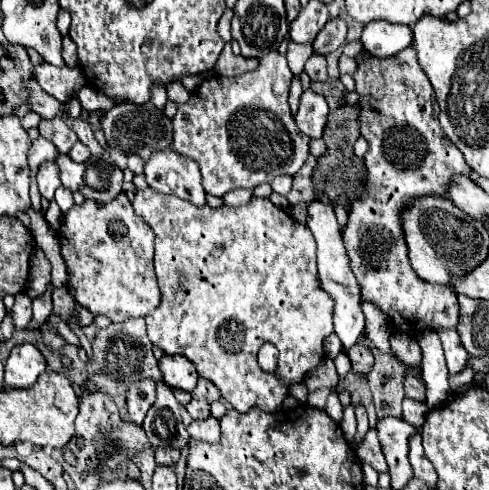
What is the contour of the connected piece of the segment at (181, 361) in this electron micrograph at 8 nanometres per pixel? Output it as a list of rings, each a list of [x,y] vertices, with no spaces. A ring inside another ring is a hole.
[[[164,354],[158,364],[160,364],[160,370],[162,370],[162,380],[170,388],[178,388],[178,390],[184,390],[184,392],[194,390],[194,386],[198,382],[198,372],[186,356]]]

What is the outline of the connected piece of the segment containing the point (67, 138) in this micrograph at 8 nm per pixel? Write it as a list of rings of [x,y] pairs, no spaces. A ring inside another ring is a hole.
[[[56,116],[56,118],[52,118],[52,120],[40,120],[40,124],[38,124],[38,132],[40,132],[40,136],[44,136],[46,140],[50,140],[54,146],[56,146],[56,150],[60,152],[60,154],[68,154],[70,152],[70,148],[76,144],[76,132],[68,126],[68,122],[64,120],[64,118],[60,118],[60,116]]]

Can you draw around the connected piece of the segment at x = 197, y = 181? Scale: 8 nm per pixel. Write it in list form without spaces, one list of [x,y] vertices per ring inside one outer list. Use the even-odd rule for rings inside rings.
[[[172,148],[154,152],[144,166],[144,176],[146,182],[162,194],[174,194],[192,202],[194,206],[206,204],[198,164],[188,156],[174,152]]]

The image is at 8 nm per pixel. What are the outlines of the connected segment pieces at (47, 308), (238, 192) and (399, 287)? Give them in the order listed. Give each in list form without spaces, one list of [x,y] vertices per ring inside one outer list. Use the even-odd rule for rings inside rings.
[[[48,286],[48,292],[44,296],[32,300],[32,320],[26,326],[26,330],[38,330],[50,314],[52,314],[52,286]]]
[[[236,189],[232,192],[226,193],[222,200],[225,205],[230,206],[242,206],[246,205],[253,196],[253,191],[251,189]]]
[[[412,44],[390,58],[380,60],[380,58],[360,52],[356,60],[358,60],[358,70],[354,72],[354,80],[356,80],[356,92],[362,96],[360,134],[370,144],[364,156],[364,162],[368,168],[368,182],[366,182],[364,194],[348,210],[348,224],[344,228],[344,244],[350,256],[352,272],[356,272],[356,278],[360,280],[360,286],[362,286],[362,300],[370,300],[380,310],[384,310],[392,318],[394,328],[398,332],[416,336],[424,330],[454,328],[458,320],[456,292],[452,292],[452,288],[432,286],[420,280],[416,272],[412,272],[412,266],[408,264],[404,232],[400,232],[400,206],[424,194],[444,196],[442,188],[448,188],[448,176],[456,176],[456,172],[468,176],[472,168],[468,168],[462,152],[448,140],[448,136],[440,128],[436,108],[432,102],[434,90],[422,66],[418,64],[418,56]]]

